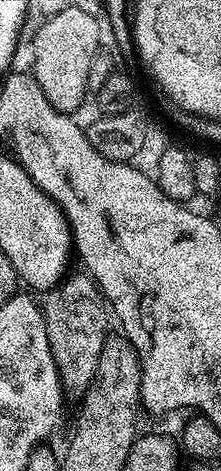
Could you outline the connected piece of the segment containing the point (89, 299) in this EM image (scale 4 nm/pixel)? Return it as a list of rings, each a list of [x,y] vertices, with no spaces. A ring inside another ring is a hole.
[[[80,273],[65,276],[53,290],[45,294],[42,301],[49,348],[52,349],[58,379],[61,381],[63,394],[74,401],[80,401],[91,387],[100,353],[108,338],[108,311],[101,292],[89,274]]]

